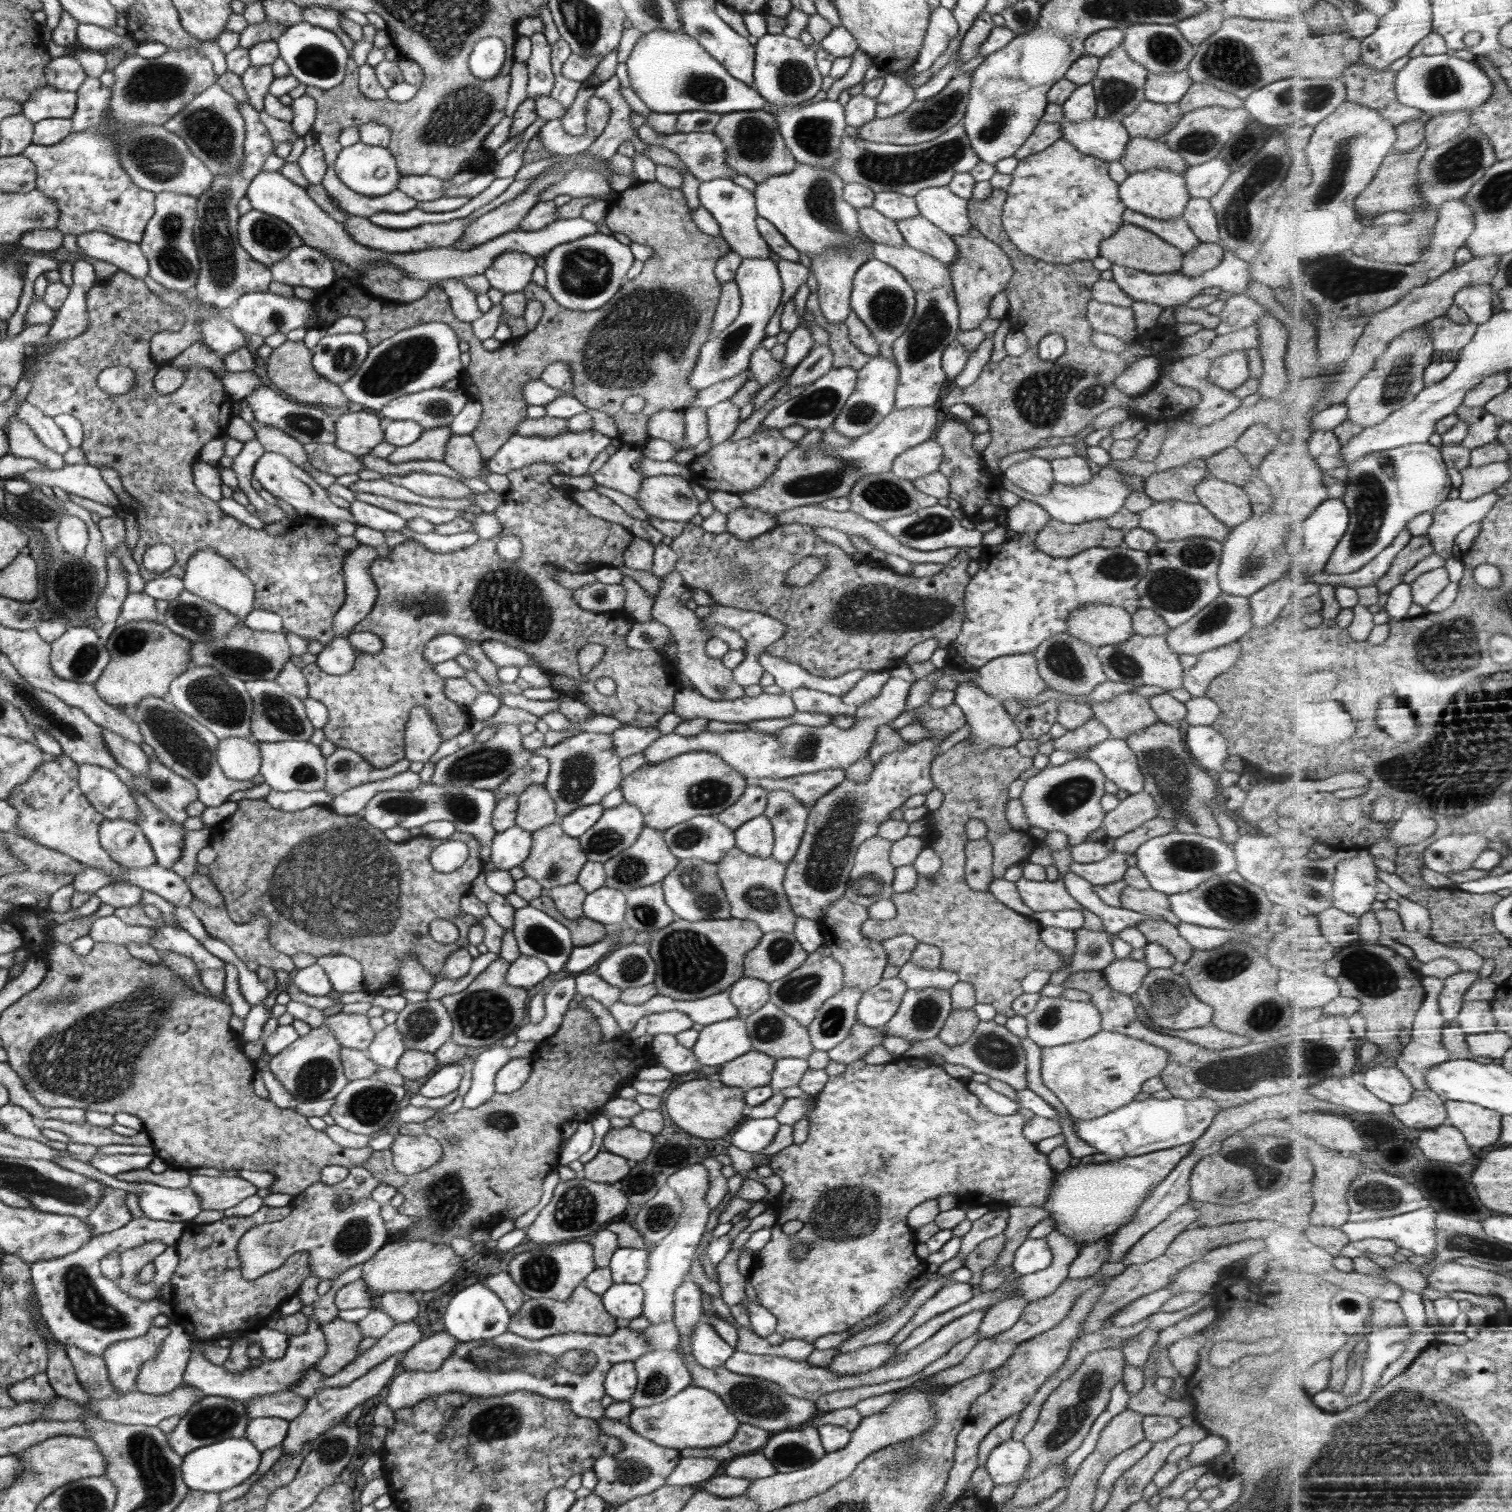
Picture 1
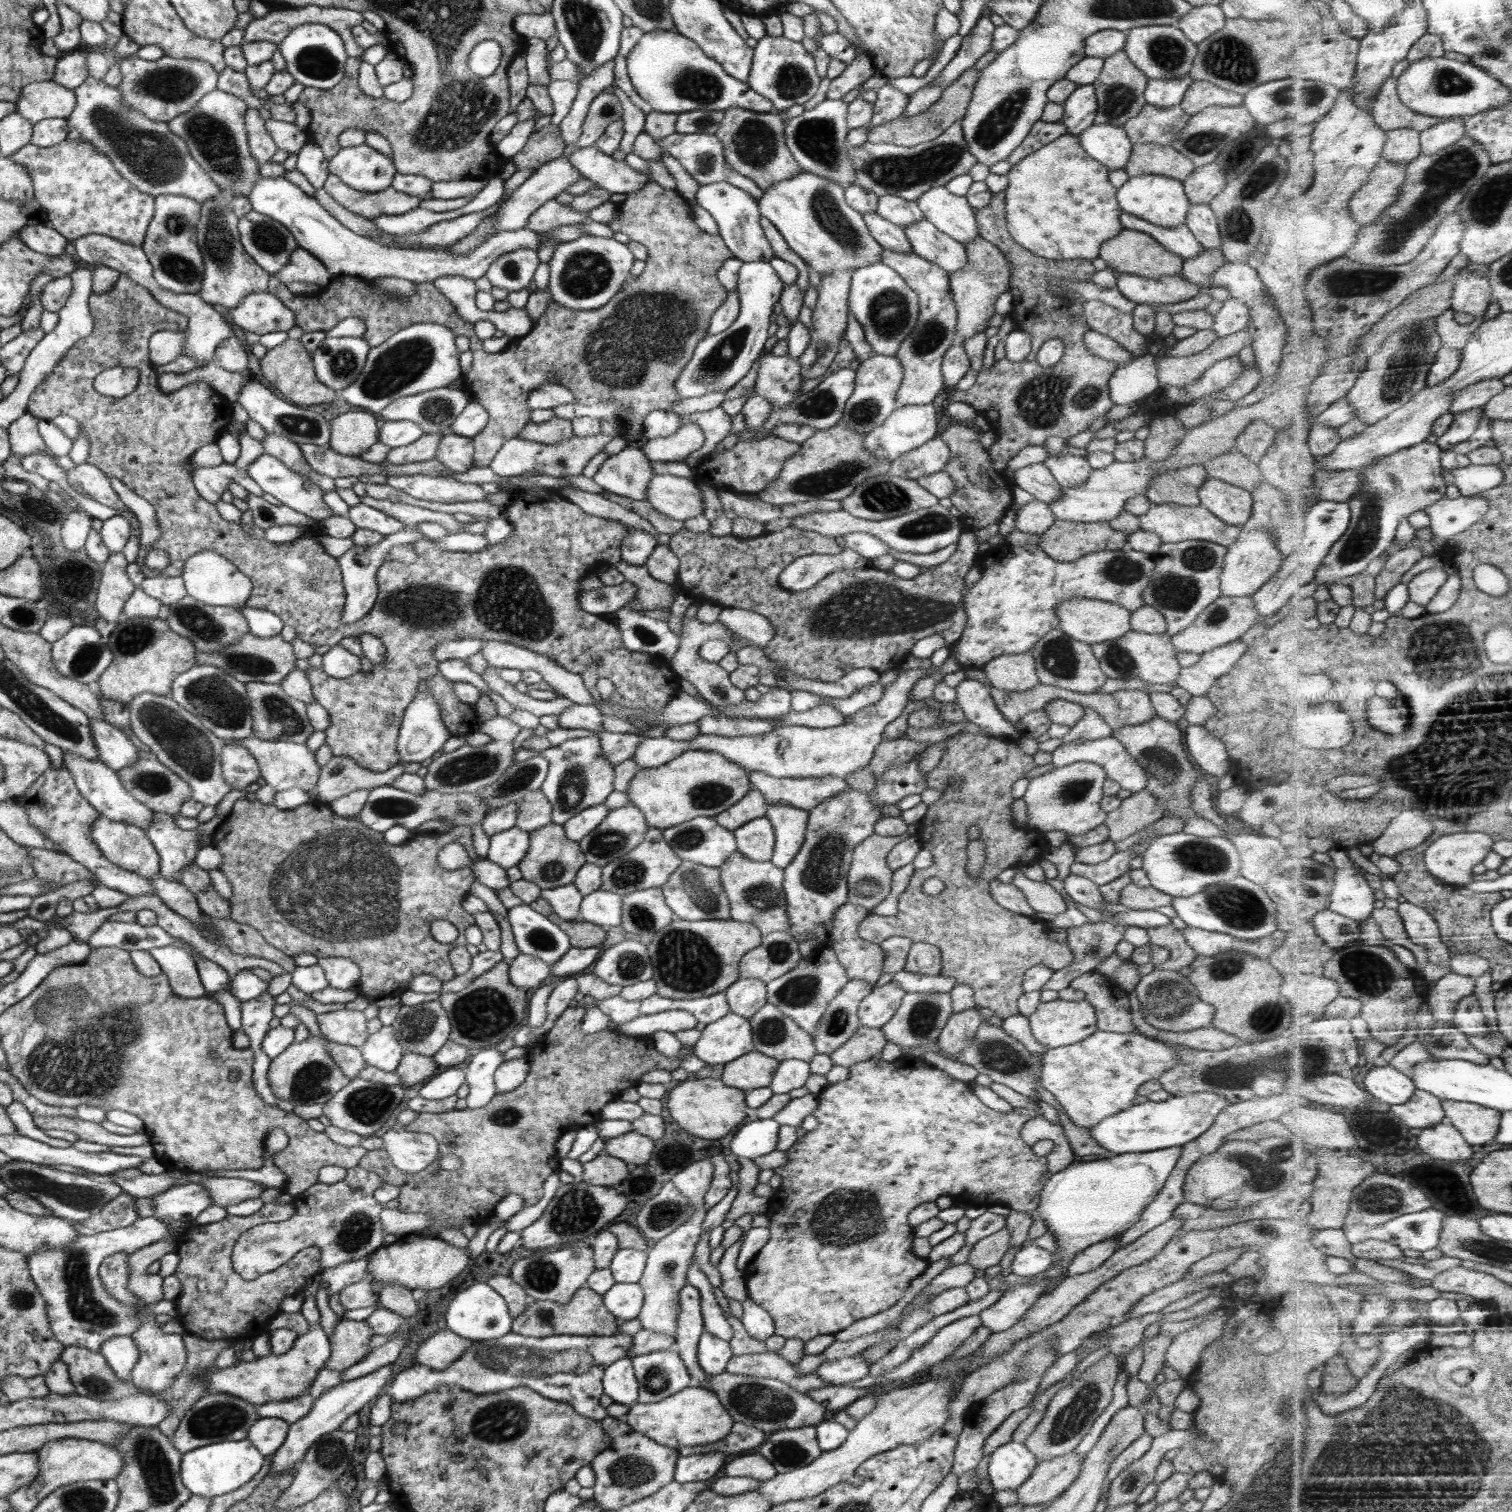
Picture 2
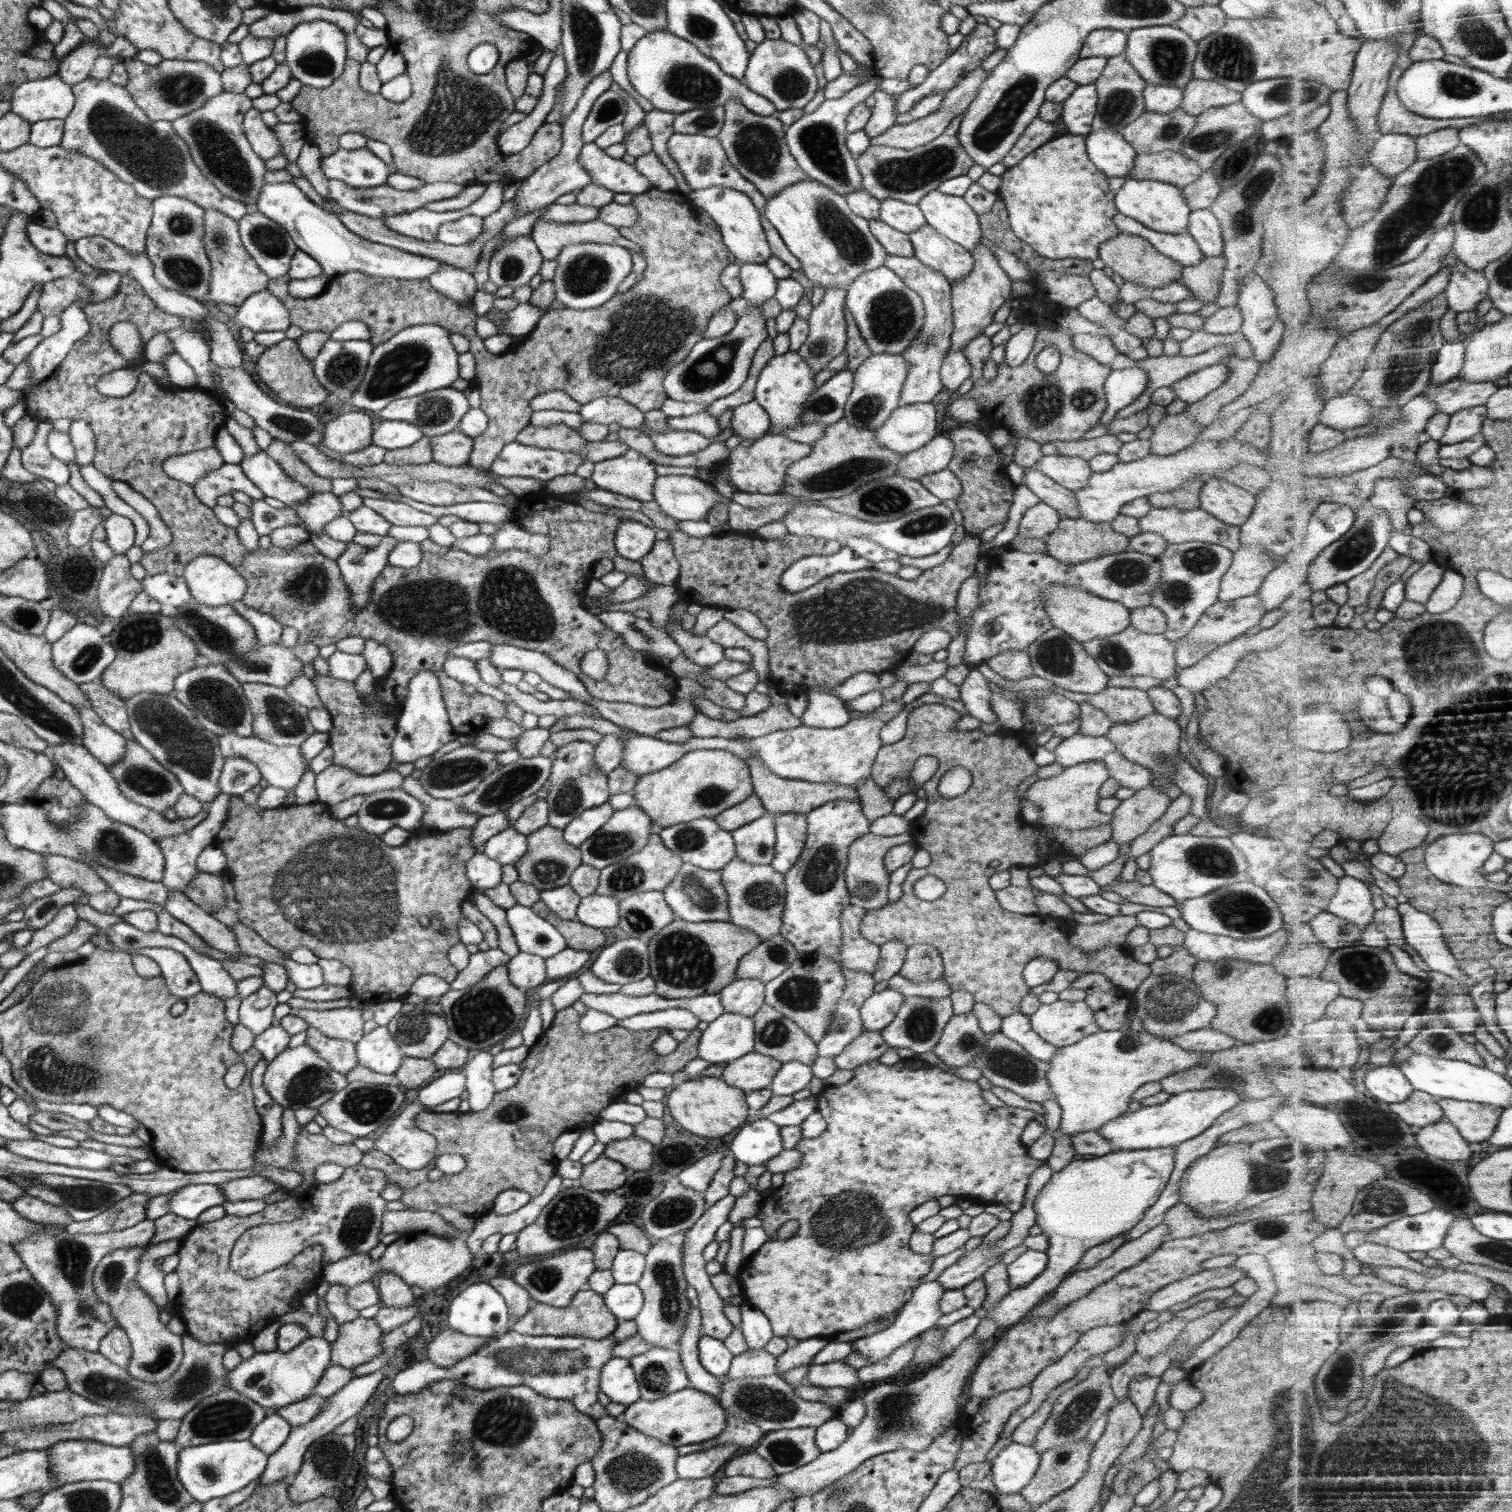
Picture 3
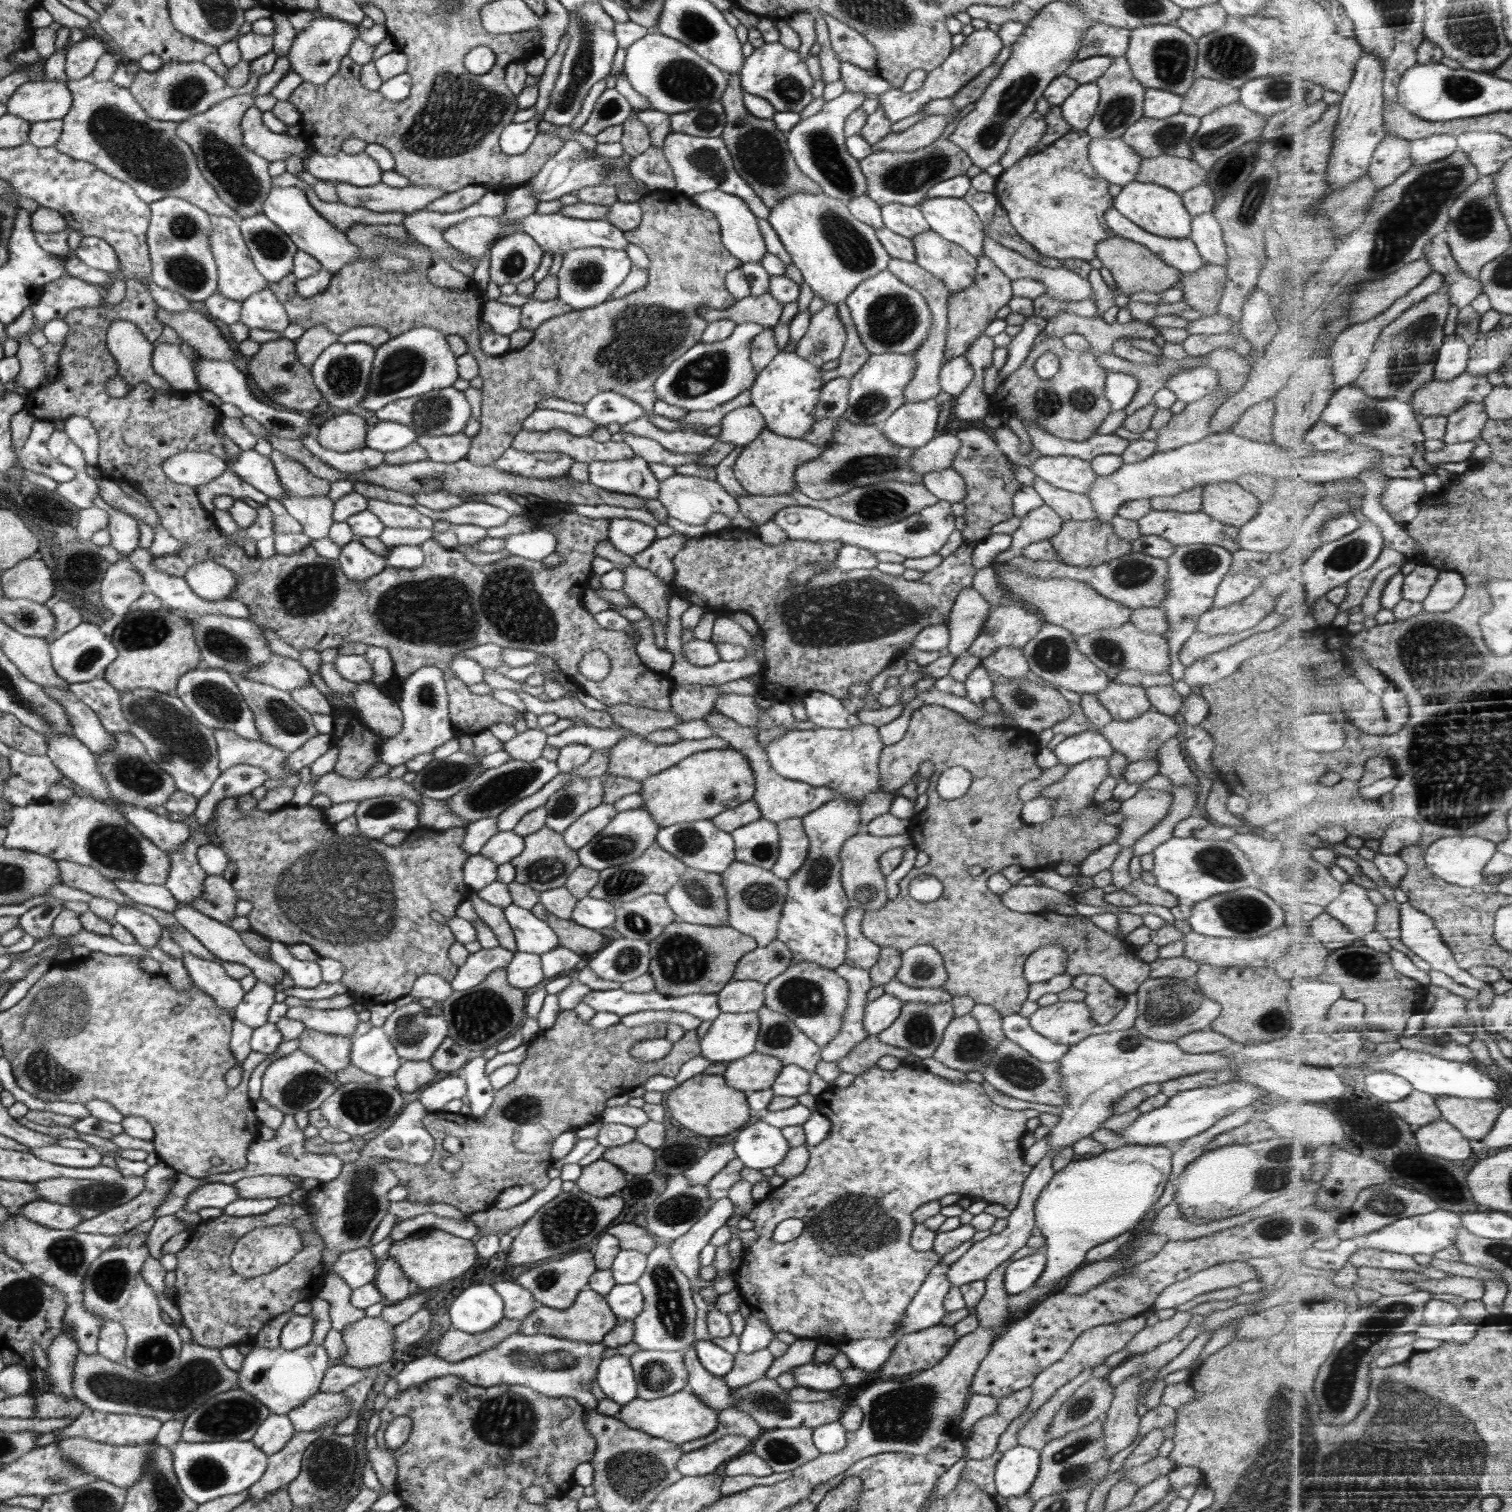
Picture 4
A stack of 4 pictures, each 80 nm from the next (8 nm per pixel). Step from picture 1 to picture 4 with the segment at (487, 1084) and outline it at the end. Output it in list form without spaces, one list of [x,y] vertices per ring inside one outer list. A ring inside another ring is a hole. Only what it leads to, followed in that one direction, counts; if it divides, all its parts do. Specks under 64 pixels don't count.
[[[481,1053],[471,1056],[466,1065],[458,1070],[449,1072],[449,1075],[459,1076],[466,1081],[468,1102],[471,1108],[472,1121],[480,1122],[491,1107],[495,1097],[495,1088],[491,1085],[489,1076],[484,1071],[487,1060]]]

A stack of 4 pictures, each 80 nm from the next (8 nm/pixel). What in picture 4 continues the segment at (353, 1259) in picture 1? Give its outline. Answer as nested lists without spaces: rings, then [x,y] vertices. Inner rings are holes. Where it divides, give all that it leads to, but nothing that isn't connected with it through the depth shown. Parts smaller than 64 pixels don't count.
[[[419,1100],[410,1102],[387,1124],[387,1128],[383,1128],[382,1133],[365,1142],[359,1149],[357,1161],[345,1162],[333,1181],[320,1183],[318,1188],[308,1191],[304,1203],[314,1207],[316,1212],[312,1224],[314,1236],[320,1237],[326,1248],[340,1254],[348,1250],[371,1248],[371,1238],[388,1213],[390,1201],[387,1195],[394,1186],[399,1185],[398,1177],[380,1158],[417,1165],[428,1162],[434,1154],[435,1140],[423,1125],[427,1113]],[[289,1225],[260,1226],[237,1240],[230,1254],[230,1266],[236,1274],[244,1278],[268,1274],[290,1262],[302,1250],[301,1237],[300,1232]]]

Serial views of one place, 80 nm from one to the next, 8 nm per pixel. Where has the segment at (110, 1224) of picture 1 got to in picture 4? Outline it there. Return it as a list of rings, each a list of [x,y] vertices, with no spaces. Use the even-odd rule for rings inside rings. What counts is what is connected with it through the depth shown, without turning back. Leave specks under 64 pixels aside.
[[[159,1160],[154,1166],[151,1166],[143,1176],[145,1179],[144,1191],[142,1191],[138,1197],[126,1202],[126,1204],[115,1206],[111,1210],[104,1212],[104,1214],[84,1220],[80,1225],[76,1226],[74,1232],[118,1236],[136,1229],[142,1222],[156,1215],[156,1209],[158,1209],[160,1203],[172,1192],[173,1186],[170,1186],[166,1181],[168,1181],[171,1176],[175,1176],[175,1174],[177,1174],[177,1172],[172,1167],[169,1167]]]

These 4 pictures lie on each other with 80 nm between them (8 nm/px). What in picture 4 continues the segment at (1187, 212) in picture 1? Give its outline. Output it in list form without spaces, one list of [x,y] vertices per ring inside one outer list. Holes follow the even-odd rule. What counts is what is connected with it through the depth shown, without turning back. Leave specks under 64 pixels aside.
[[[1212,211],[1192,216],[1189,238],[1206,264],[1226,266],[1228,256],[1223,233]]]

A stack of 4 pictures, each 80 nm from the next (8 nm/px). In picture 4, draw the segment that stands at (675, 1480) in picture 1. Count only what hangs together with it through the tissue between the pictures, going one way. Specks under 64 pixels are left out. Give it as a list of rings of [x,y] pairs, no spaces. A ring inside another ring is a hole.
[[[742,1435],[723,1436],[698,1450],[682,1453],[676,1470],[682,1473],[682,1476],[691,1477],[714,1473],[723,1462],[744,1452],[743,1450],[750,1443],[748,1438]]]

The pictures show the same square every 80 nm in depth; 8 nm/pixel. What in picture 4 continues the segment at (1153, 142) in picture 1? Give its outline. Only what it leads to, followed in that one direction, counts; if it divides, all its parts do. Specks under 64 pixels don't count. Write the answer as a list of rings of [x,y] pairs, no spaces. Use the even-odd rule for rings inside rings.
[[[1161,154],[1156,158],[1142,158],[1135,179],[1165,186],[1181,195],[1207,181],[1210,174],[1206,172],[1192,159]]]

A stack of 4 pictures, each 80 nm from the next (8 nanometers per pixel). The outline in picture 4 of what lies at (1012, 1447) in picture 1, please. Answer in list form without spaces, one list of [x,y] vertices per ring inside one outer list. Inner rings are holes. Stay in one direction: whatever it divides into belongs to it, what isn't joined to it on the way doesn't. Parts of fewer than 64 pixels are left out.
[[[1017,1445],[1003,1452],[994,1475],[997,1498],[1026,1498],[1039,1467],[1039,1450]]]

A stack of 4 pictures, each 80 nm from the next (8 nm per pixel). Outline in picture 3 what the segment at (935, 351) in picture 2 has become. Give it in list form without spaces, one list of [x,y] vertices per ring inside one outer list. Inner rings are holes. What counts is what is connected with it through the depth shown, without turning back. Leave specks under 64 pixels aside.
[[[886,254],[884,266],[901,278],[906,286],[920,296],[924,304],[924,324],[914,341],[900,356],[906,360],[909,370],[901,392],[901,404],[918,404],[931,401],[945,386],[941,383],[942,362],[951,347],[953,312],[951,306],[951,284],[948,279],[934,269],[922,265],[914,256],[900,257]]]

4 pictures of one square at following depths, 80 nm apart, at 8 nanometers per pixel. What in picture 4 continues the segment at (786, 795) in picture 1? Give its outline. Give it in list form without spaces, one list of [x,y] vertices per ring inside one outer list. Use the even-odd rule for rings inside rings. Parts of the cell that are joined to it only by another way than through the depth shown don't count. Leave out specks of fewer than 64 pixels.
[[[787,818],[777,823],[778,858],[771,871],[782,880],[788,880],[802,868],[808,855],[808,838],[801,818]]]

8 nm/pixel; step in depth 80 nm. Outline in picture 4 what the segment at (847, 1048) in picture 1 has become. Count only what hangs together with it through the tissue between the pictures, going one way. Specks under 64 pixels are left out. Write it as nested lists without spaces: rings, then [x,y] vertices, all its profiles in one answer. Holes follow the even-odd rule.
[[[869,1035],[858,1046],[855,1046],[850,1054],[847,1054],[837,1063],[841,1072],[858,1076],[866,1072],[871,1066],[876,1065],[878,1059],[883,1056],[890,1055],[903,1059],[908,1054],[907,1050],[884,1044],[878,1040],[877,1035]]]

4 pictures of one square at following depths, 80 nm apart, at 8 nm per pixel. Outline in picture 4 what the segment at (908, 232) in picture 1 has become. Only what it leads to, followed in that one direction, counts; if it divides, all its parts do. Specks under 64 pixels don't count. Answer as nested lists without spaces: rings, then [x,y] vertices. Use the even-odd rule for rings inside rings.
[[[929,229],[912,239],[915,262],[944,282],[950,296],[972,285],[977,259],[960,245],[949,242]]]

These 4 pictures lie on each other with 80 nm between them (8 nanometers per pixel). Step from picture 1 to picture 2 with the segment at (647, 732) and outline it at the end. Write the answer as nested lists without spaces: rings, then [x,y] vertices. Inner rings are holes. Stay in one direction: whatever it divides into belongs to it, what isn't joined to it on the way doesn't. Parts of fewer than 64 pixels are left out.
[[[601,732],[598,735],[602,758],[611,762],[616,767],[621,762],[628,760],[636,754],[636,748],[646,737],[630,733]]]

